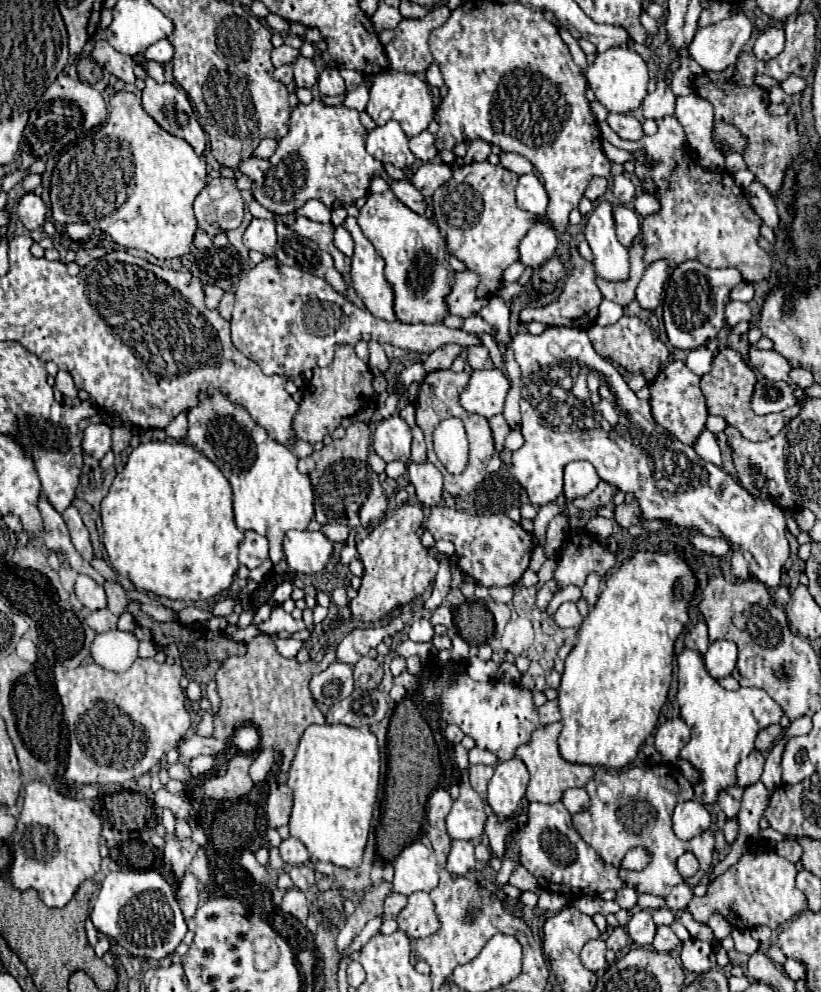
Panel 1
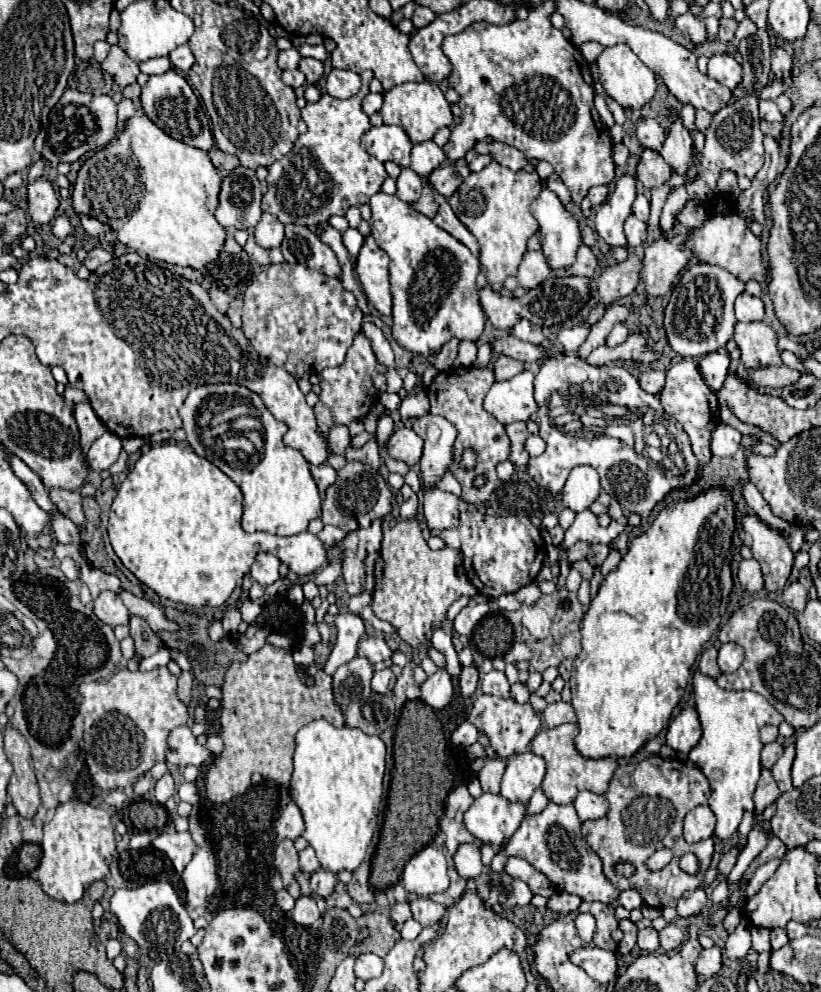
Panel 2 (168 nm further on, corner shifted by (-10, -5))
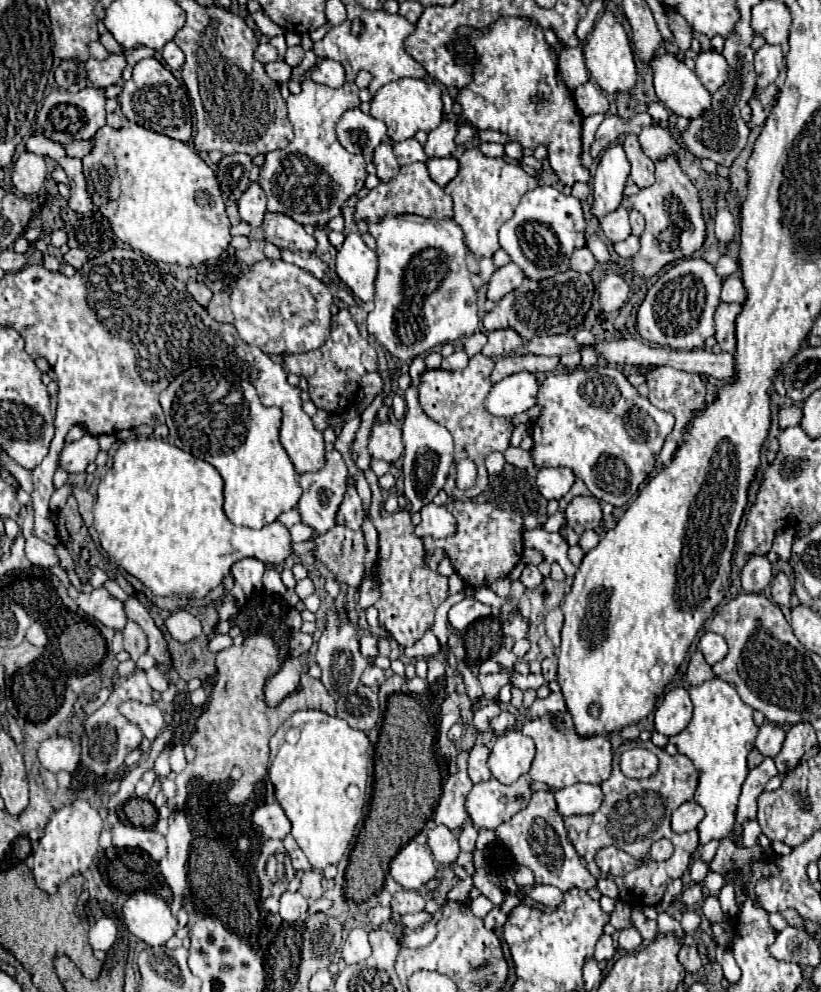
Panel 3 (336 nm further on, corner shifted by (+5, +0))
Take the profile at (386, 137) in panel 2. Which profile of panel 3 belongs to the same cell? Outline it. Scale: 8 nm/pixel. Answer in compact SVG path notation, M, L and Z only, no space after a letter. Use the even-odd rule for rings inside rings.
M359 108L345 112L335 130L345 150L351 152L353 148L359 148L363 156L373 154L379 144L389 142L385 124L369 114L363 114Z

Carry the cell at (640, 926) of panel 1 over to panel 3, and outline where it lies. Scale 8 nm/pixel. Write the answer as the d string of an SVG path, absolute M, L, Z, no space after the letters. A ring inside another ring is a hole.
M635 926L625 928L625 930L619 932L619 946L621 946L623 950L627 950L627 952L637 950L637 948L641 946L641 942L643 942L643 938L639 936L639 932L637 932Z

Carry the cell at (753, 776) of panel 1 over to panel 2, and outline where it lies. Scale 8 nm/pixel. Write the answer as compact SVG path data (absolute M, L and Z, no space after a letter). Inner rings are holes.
M772 741L772 743L768 743L768 745L764 745L764 749L762 749L762 767L772 767L776 761L778 761L778 757L784 753L784 743L782 741Z

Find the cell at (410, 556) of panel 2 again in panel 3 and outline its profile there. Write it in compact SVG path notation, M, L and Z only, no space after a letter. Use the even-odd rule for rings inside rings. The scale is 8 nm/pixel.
M365 470L365 478L367 478L372 492L369 516L379 532L379 562L377 562L377 576L375 578L377 578L377 586L379 586L381 596L373 606L379 610L379 624L399 642L399 646L407 648L407 646L413 646L423 636L423 632L433 624L433 616L435 616L437 606L449 596L447 578L429 568L427 558L425 558L427 556L425 546L423 546L421 538L415 536L415 532L413 532L415 528L411 524L411 514L407 510L401 510L401 512L383 516L381 514L383 498L378 486L378 477L373 474L373 470Z

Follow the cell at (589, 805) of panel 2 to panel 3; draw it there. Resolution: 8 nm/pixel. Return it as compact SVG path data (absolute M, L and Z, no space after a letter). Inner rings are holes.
M573 784L555 792L557 810L561 816L575 816L575 814L593 814L599 810L603 792L599 786L593 784Z

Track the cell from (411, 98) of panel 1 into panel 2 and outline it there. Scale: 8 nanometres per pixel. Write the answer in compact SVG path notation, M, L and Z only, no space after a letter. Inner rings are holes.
M432 81L422 83L402 83L384 93L384 105L380 115L386 125L400 125L412 143L422 143L434 137L434 133L442 127L450 127L454 123L454 115L450 111L450 103L446 101L442 89Z

